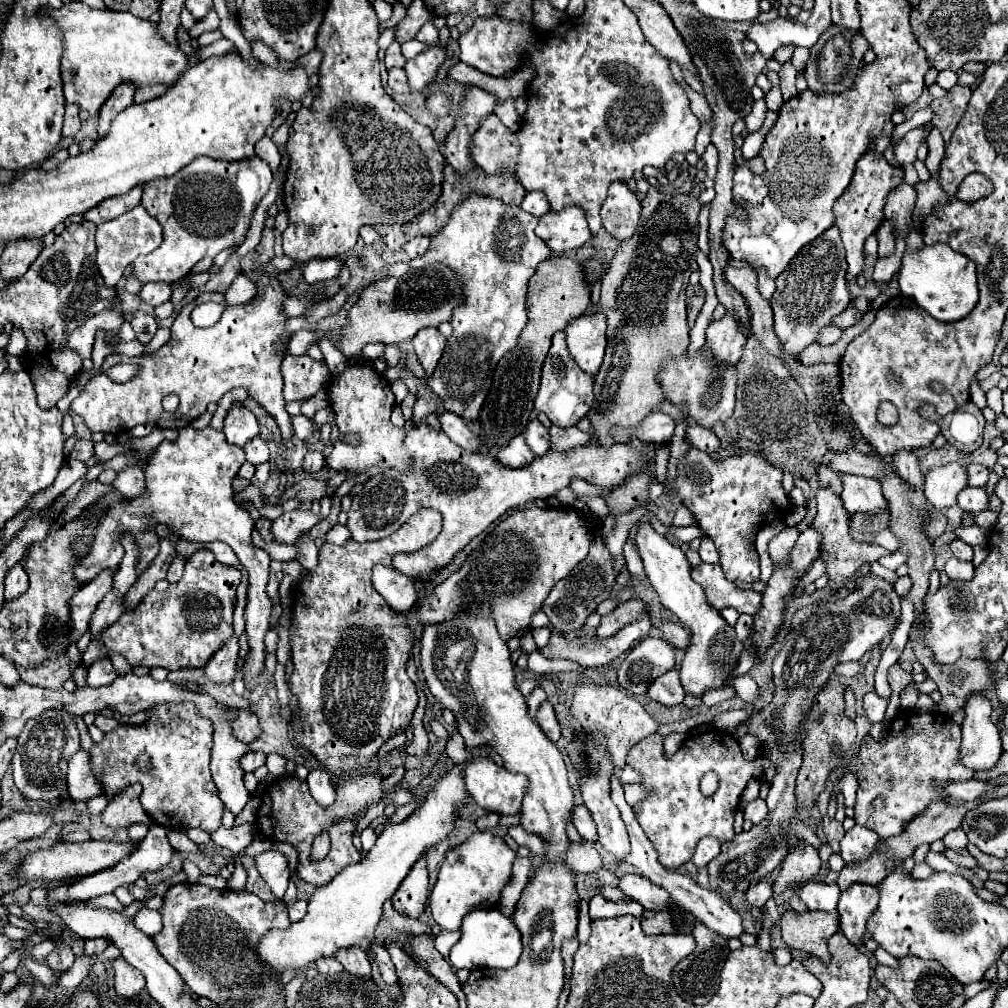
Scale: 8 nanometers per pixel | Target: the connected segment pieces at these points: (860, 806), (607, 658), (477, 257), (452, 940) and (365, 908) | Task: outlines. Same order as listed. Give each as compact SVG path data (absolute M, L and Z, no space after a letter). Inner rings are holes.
M913 709L899 711L891 721L885 743L877 743L867 735L859 755L847 767L847 771L859 777L855 821L879 833L881 839L899 835L909 819L925 811L931 801L941 799L935 781L963 781L973 777L973 771L959 763L959 747L961 727L949 717L939 713L921 715ZM877 797L883 797L883 807L873 807Z
M643 613L637 621L625 625L617 635L613 637L607 637L607 639L597 639L597 637L577 637L573 641L569 641L567 637L563 635L551 635L551 641L549 645L545 645L543 649L539 649L543 653L543 657L547 659L571 659L571 661L577 661L581 665L587 665L587 667L601 667L601 665L609 665L613 663L617 657L621 657L625 651L629 651L635 643L639 643L641 639L645 639L649 635L653 627L653 621L651 621L651 615L649 613Z
M469 195L467 201L455 207L447 225L431 237L431 245L423 257L411 263L390 265L381 278L375 279L399 278L411 268L423 269L437 261L459 273L465 299L453 311L453 335L427 385L443 399L447 411L467 421L479 417L499 359L517 345L527 323L527 283L537 265L551 255L551 249L535 235L535 227L537 217L525 213L519 205L507 207L507 203L489 195Z
M441 931L437 937L435 937L435 947L437 947L437 951L443 955L443 957L447 957L449 955L449 951L451 951L451 947L455 945L459 941L459 931Z
M455 765L449 773L435 785L435 789L425 797L423 805L409 815L403 823L387 825L373 849L363 857L361 863L345 867L333 877L331 883L319 887L311 899L307 915L291 923L287 929L273 929L257 943L257 955L263 965L271 969L273 975L283 975L287 969L305 971L311 963L321 957L335 957L343 947L361 947L371 953L379 965L381 975L387 985L397 983L395 965L383 943L375 943L375 927L381 917L381 907L393 897L399 883L405 879L413 863L429 847L437 845L453 829L453 821L459 817L459 807L465 803L467 789L463 783L463 765Z

